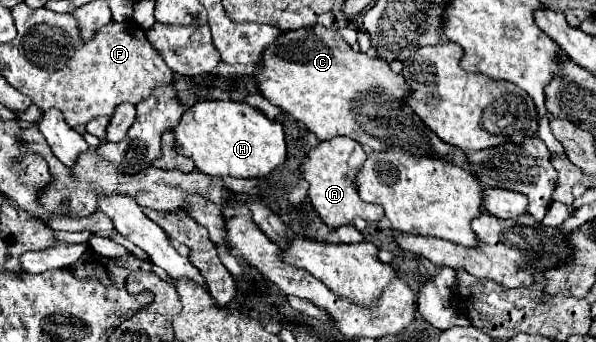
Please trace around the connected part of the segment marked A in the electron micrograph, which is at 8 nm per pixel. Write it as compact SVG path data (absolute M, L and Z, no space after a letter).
M335 137L331 141L321 141L317 147L309 151L309 159L303 163L301 171L303 177L309 181L309 197L323 221L329 227L341 227L341 225L351 225L355 217L361 217L365 221L381 221L385 217L383 207L365 203L359 197L359 191L355 187L355 177L361 171L363 163L367 159L367 153L357 141L351 141L349 137Z

